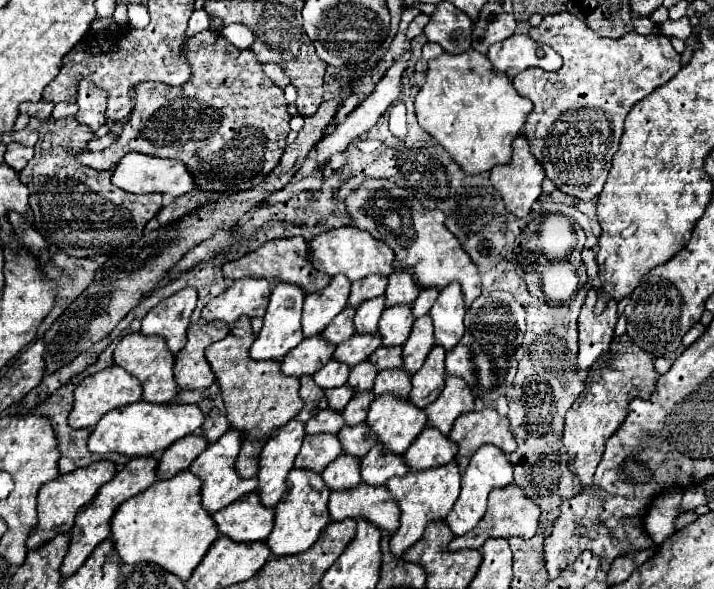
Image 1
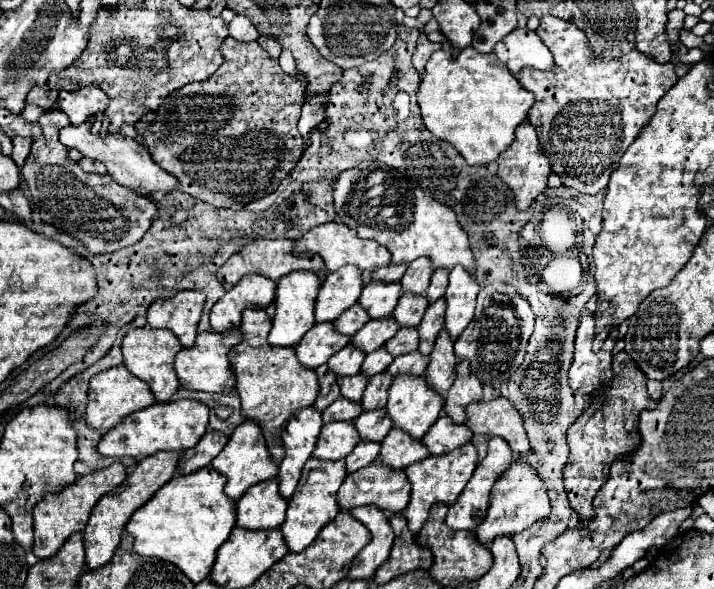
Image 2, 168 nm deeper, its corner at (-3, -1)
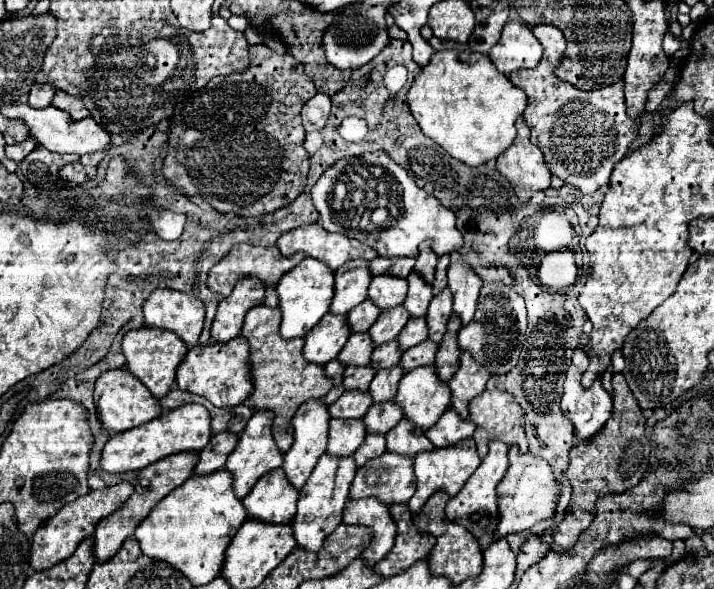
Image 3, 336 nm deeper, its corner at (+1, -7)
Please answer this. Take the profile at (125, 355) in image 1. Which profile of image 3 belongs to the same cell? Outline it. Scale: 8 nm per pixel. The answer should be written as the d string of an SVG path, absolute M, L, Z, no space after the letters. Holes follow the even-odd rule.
M141 327L141 329L133 329L123 337L123 355L127 357L127 369L141 379L141 383L157 397L165 397L169 393L169 389L175 383L175 371L179 367L179 363L185 359L187 355L187 345L171 331L167 329L149 329L149 327Z

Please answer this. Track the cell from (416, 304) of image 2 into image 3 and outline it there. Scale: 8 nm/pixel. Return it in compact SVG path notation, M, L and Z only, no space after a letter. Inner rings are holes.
M417 271L409 273L407 281L409 281L409 293L407 293L407 299L403 305L407 307L411 317L423 317L427 313L429 301L433 299L431 285L425 283L425 279L421 275L417 275Z

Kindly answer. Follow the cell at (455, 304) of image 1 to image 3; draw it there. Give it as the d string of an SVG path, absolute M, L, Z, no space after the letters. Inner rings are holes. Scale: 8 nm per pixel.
M453 259L447 273L449 273L449 289L453 293L453 311L461 317L463 325L467 325L473 319L477 307L481 279L463 259Z

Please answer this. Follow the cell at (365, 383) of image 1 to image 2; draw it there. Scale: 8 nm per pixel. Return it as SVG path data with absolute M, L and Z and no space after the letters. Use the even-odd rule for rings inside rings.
M379 349L377 353L369 353L365 357L365 361L361 365L361 373L365 377L373 377L377 373L383 373L391 361L393 361L393 357L389 353L385 353L385 349Z

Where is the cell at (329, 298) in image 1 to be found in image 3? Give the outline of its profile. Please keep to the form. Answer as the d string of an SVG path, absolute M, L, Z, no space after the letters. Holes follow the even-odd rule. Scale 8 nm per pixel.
M353 259L343 263L335 271L335 297L331 303L331 313L349 313L367 297L371 283L371 265L363 259Z

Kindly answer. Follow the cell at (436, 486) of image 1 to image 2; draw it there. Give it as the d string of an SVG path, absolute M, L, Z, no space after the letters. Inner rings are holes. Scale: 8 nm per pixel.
M467 443L467 445L447 453L447 455L427 457L425 461L419 461L417 465L409 465L409 469L405 469L405 475L407 475L409 483L411 483L411 499L409 499L409 505L407 505L405 513L403 513L403 517L407 519L409 531L413 535L417 535L421 531L421 527L427 521L429 509L435 503L451 505L461 495L461 491L465 489L467 481L471 479L471 475L475 471L475 465L477 465L477 451L473 451L473 445Z

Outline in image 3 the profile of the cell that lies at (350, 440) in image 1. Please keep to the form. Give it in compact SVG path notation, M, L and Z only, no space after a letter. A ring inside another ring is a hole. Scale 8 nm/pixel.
M383 401L383 403L373 403L363 421L369 433L387 433L403 419L403 415L405 415L403 409L395 401Z

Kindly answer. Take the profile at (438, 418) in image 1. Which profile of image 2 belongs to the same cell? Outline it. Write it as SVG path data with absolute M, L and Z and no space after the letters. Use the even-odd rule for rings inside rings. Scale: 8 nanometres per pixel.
M459 361L455 371L457 371L457 379L445 397L443 411L453 419L455 425L461 425L465 421L465 407L473 401L481 401L483 387L481 381L469 371L467 361Z

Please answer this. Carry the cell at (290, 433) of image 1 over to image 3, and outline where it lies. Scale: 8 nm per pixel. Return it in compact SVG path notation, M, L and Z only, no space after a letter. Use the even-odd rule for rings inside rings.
M309 399L309 401L305 401L305 403L299 407L297 415L293 417L295 443L293 443L293 447L285 453L283 471L285 471L285 475L289 477L289 481L291 481L297 489L301 489L301 487L307 483L313 467L317 465L317 459L319 459L319 457L325 453L325 449L327 449L329 419L331 419L329 407L327 407L327 403L325 403L323 399Z

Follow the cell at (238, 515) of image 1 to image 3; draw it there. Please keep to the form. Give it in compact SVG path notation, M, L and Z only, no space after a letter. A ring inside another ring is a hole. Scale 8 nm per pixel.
M283 469L263 475L253 491L243 499L251 517L267 523L289 523L297 513L299 491L289 483Z

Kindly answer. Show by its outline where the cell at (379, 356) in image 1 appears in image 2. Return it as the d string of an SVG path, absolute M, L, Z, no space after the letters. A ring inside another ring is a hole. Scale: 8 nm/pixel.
M399 329L397 335L385 343L385 349L393 357L415 351L417 349L417 329Z

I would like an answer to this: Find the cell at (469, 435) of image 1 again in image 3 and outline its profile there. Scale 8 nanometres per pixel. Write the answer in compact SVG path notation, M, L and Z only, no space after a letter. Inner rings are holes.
M497 387L493 389L485 389L481 395L473 397L469 401L469 413L471 413L471 421L477 425L477 431L473 435L475 443L477 443L477 451L481 455L481 459L487 455L489 449L489 441L493 439L501 439L507 445L517 445L519 451L527 451L527 439L525 439L525 429L523 429L523 409L515 403L513 395L507 391L501 391Z

